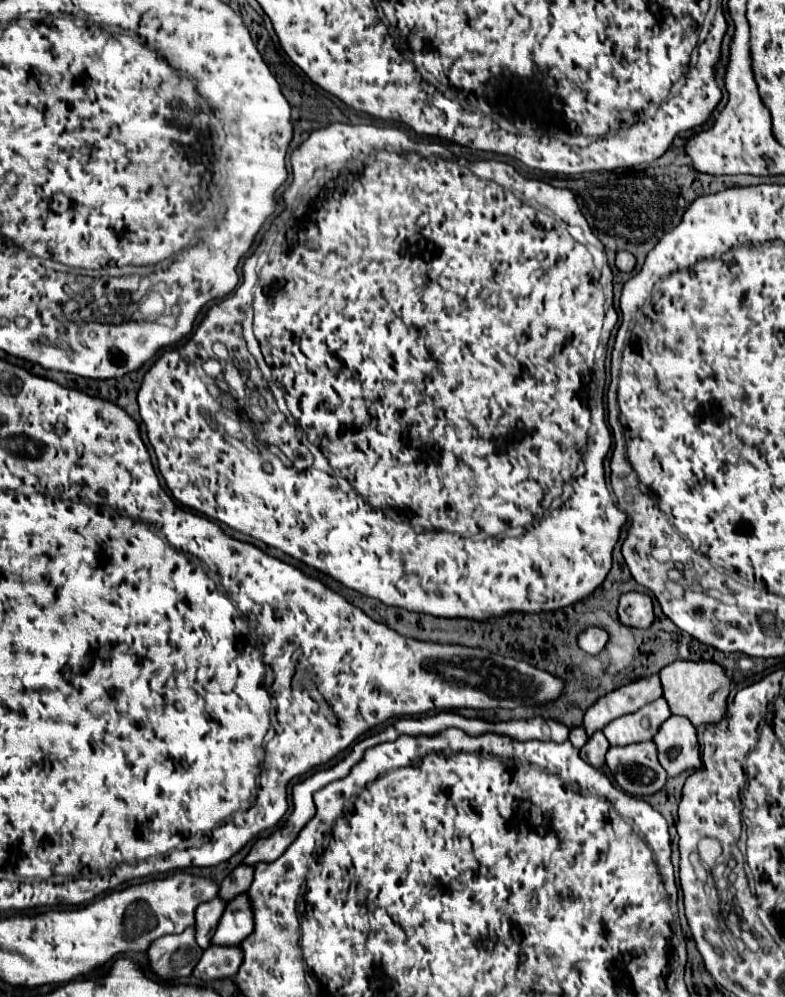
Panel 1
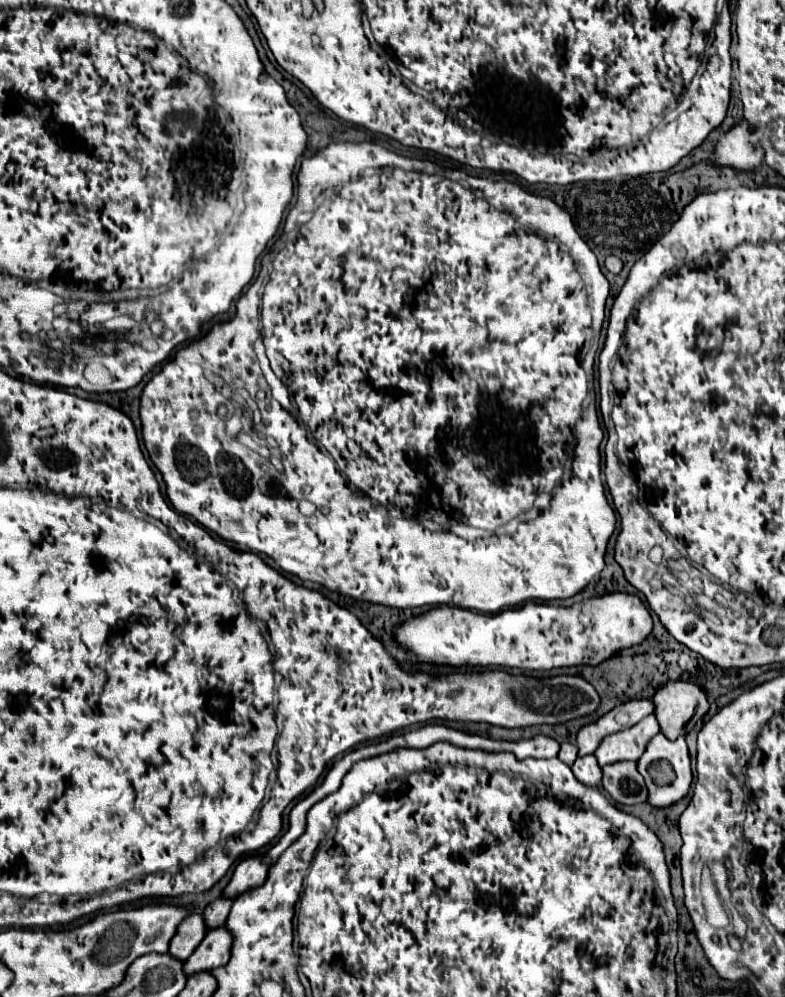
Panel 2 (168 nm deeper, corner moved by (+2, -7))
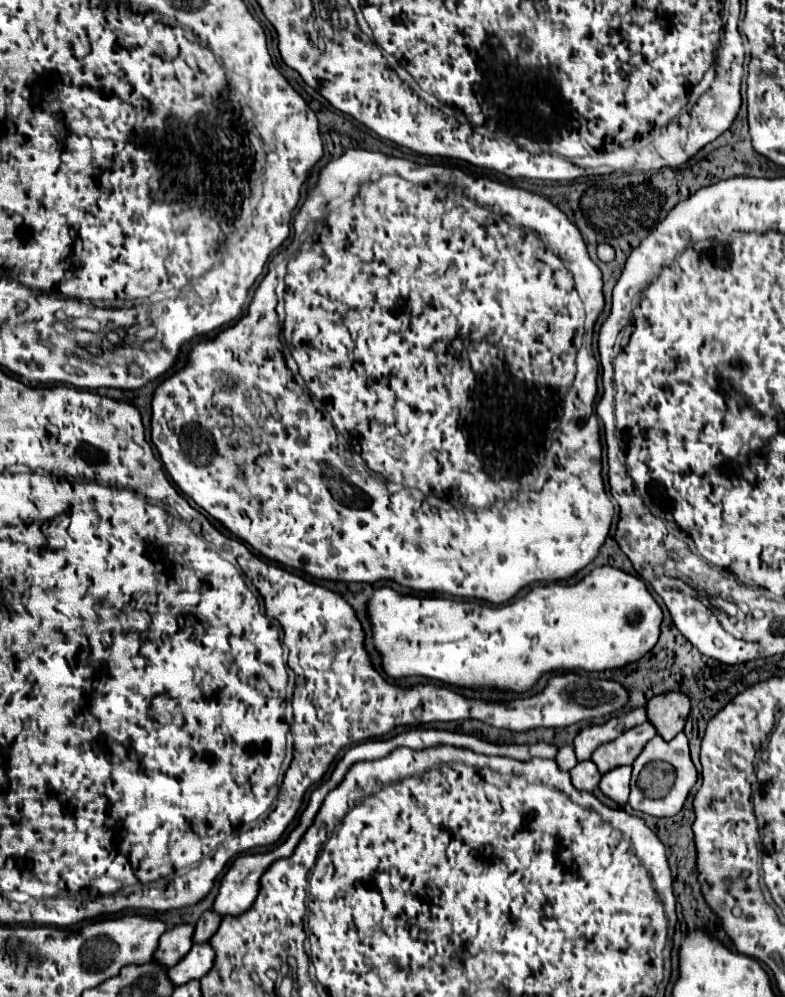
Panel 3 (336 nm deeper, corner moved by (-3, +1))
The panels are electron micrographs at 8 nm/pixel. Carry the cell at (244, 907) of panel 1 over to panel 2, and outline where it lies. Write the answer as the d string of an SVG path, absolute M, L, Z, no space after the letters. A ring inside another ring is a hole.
M219 927L215 931L207 931L207 935L199 943L199 947L183 963L185 975L191 977L195 973L213 971L215 967L221 967L223 963L227 963L227 947L231 947L231 935L227 935L227 931L223 931L223 927Z

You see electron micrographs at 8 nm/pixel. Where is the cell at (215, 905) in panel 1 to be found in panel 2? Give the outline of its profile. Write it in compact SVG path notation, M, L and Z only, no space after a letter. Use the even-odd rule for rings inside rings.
M189 915L181 921L181 925L177 927L179 931L173 935L173 939L169 941L169 955L175 959L187 959L191 955L191 951L195 951L195 947L201 943L205 929L203 927L203 917L201 915Z

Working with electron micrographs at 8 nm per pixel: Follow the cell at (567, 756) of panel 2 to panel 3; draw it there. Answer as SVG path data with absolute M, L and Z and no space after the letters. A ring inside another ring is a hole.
M564 745L560 747L558 755L556 755L556 763L562 771L570 771L578 761L576 761L576 753L574 753L574 747L572 745Z

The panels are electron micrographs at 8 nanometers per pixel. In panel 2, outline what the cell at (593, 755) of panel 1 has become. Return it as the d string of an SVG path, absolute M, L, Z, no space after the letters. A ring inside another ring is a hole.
M593 755L579 757L573 763L571 769L573 769L573 775L577 777L579 783L589 785L589 787L599 787L599 783L601 783L601 767L599 767L599 763L597 763L597 759Z

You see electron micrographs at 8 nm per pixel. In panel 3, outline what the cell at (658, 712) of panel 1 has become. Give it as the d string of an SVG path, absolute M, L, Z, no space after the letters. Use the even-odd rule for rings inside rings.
M642 723L632 727L630 731L624 731L620 737L616 737L612 743L600 745L592 753L592 761L598 765L600 773L610 771L618 765L632 765L634 759L640 755L644 745L656 735L656 727L652 723Z

